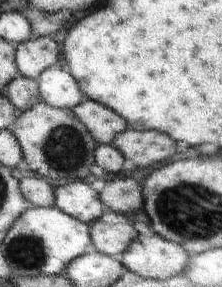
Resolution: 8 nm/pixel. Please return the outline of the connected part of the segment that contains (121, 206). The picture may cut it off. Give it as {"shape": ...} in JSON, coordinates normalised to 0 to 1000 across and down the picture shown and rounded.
{"shape":[[[523,617],[477,634],[450,697],[477,725],[559,753],[613,753],[649,711],[626,638],[559,617]]]}

